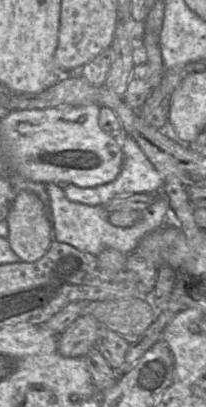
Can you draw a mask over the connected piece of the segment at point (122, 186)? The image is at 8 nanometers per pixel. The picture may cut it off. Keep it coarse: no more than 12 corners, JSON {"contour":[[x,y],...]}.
{"contour":[[129,135],[115,138],[122,166],[111,182],[65,190],[72,202],[104,205],[159,191],[164,180]]}

